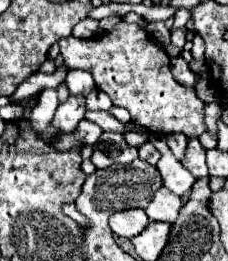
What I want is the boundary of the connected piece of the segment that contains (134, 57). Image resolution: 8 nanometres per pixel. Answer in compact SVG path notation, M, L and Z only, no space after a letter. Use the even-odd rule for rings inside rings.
M120 20L108 36L96 42L74 36L62 38L60 54L70 70L88 70L94 76L96 86L112 98L112 104L126 108L132 116L132 122L146 128L148 132L164 136L176 132L200 136L206 132L204 102L196 96L194 88L182 86L172 78L166 50L158 46L140 26Z

